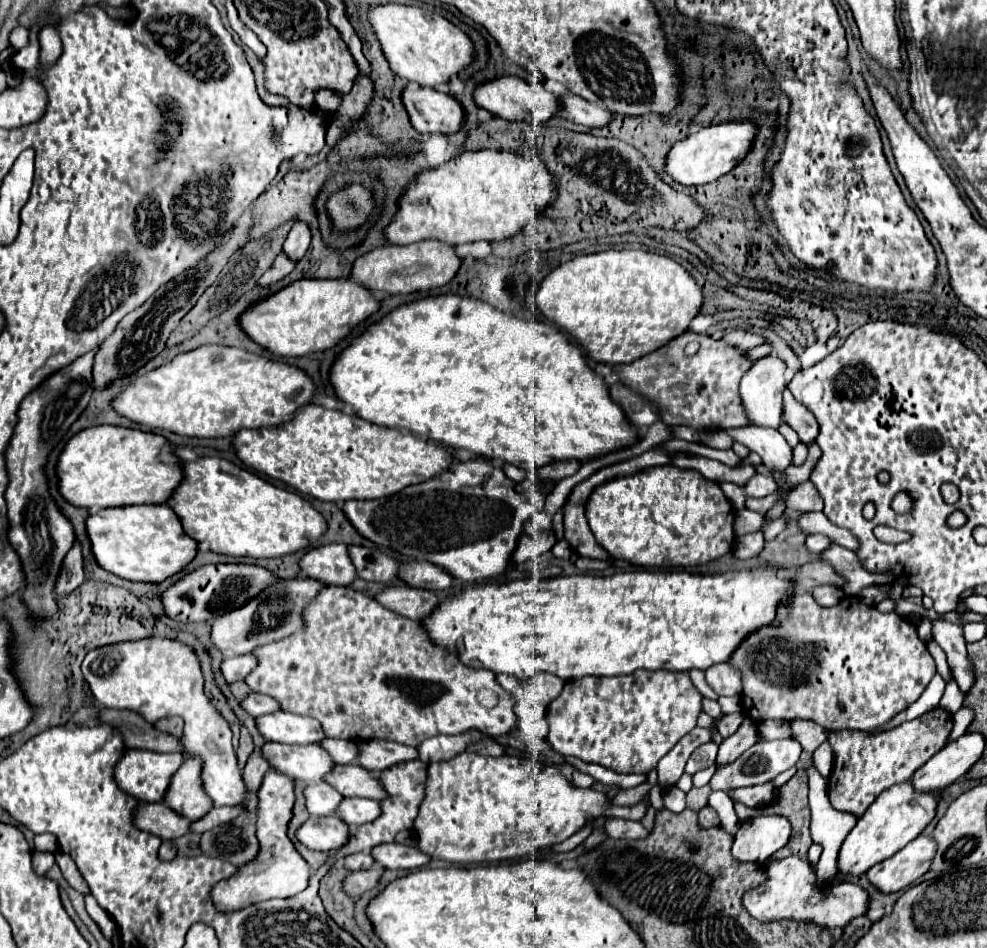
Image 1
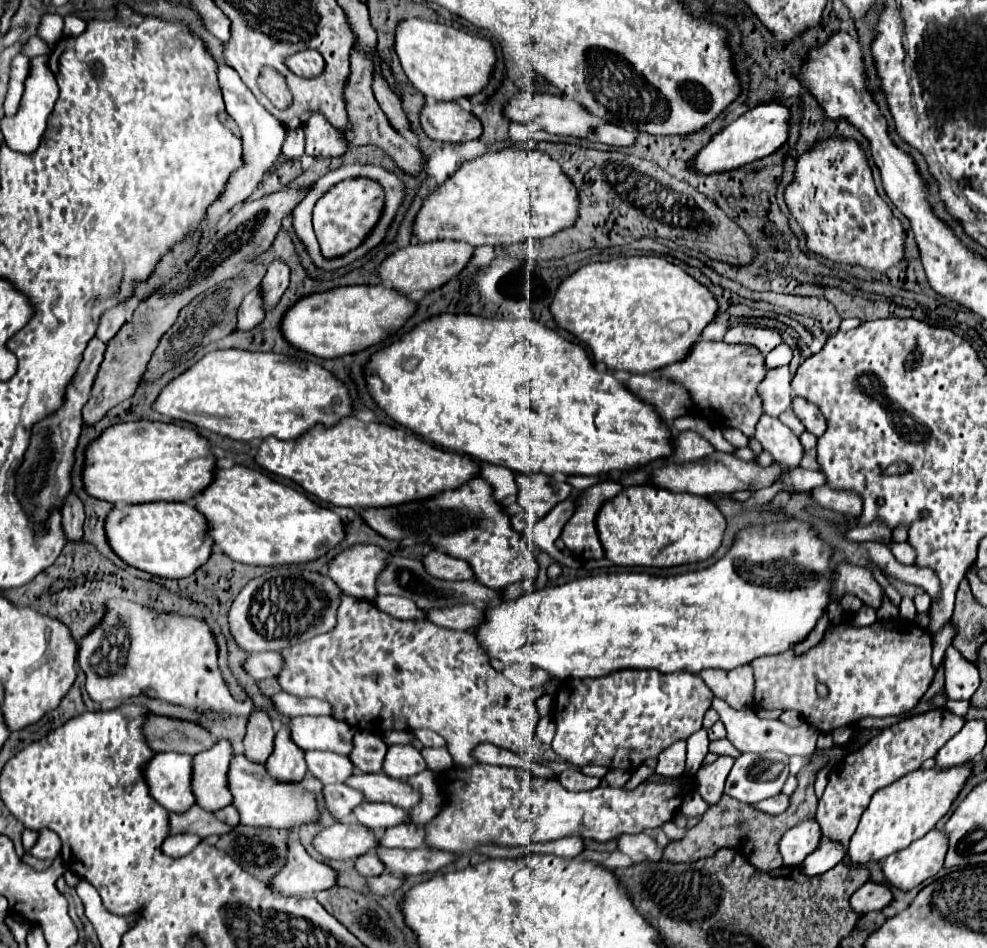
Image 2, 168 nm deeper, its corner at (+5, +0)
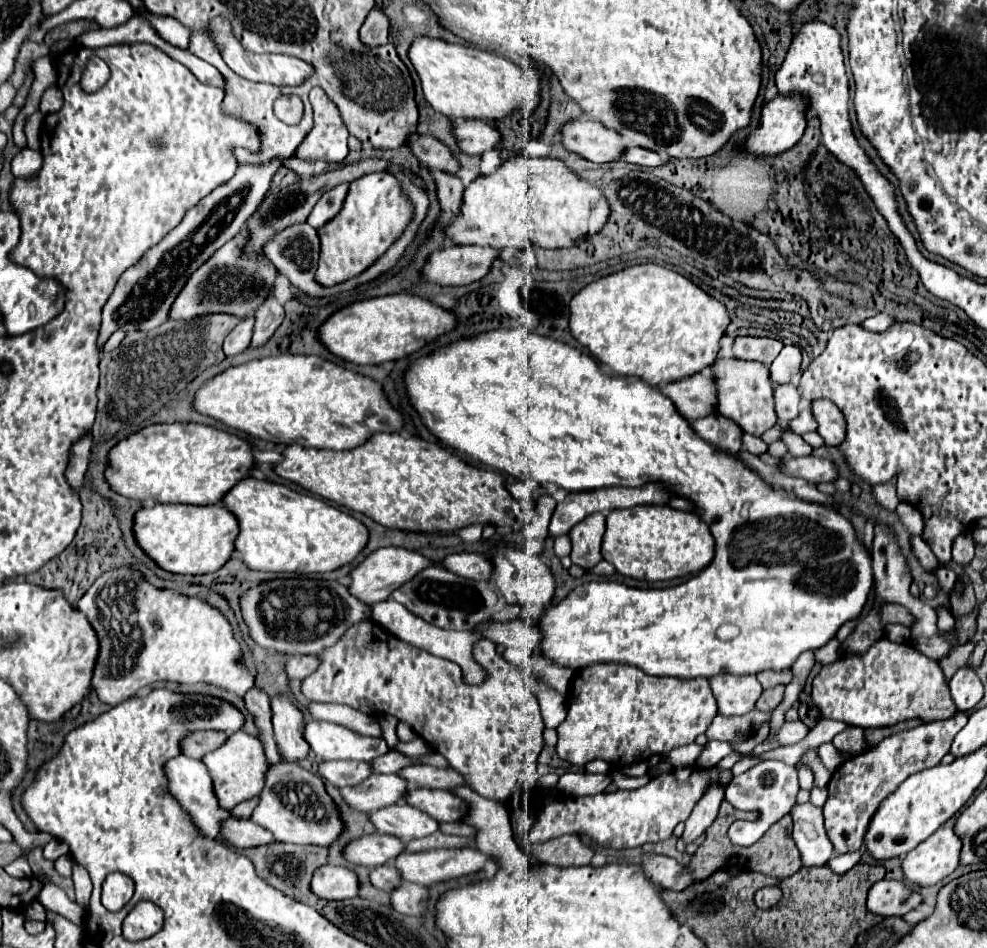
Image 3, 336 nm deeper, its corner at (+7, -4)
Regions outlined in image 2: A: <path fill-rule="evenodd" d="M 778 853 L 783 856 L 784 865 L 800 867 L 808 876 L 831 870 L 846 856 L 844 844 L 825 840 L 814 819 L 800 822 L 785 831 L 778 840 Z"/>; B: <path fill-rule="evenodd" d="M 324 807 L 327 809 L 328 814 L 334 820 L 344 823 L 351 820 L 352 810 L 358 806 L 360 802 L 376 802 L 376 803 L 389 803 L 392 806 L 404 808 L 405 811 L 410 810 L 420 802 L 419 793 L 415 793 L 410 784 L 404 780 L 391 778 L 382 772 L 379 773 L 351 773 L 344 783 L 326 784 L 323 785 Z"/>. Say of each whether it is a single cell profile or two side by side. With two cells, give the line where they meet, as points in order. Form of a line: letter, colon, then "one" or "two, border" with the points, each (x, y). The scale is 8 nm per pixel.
A: two, border (823, 838), (815, 849), (800, 862), (800, 866)
B: two, border (343, 783), (358, 790), (364, 800)

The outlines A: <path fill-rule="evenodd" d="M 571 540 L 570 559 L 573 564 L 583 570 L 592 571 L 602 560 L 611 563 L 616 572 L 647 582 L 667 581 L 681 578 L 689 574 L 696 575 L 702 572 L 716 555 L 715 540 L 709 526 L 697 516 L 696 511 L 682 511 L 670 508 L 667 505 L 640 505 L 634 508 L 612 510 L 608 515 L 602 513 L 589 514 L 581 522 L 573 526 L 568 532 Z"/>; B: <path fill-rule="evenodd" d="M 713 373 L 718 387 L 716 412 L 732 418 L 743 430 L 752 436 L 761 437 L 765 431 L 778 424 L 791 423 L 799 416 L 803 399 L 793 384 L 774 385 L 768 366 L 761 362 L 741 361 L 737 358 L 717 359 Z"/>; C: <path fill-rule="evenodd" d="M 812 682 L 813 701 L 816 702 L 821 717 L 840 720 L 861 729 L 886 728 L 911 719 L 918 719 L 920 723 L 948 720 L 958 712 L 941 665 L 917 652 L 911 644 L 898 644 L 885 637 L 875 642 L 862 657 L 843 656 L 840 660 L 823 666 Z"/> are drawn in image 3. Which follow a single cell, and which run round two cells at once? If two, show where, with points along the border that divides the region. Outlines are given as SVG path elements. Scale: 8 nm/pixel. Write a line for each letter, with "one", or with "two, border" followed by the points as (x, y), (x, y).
A: two, border (606, 515), (605, 529), (601, 538), (601, 555), (604, 559)
B: two, border (775, 386), (773, 388), (774, 410), (779, 423)
C: one

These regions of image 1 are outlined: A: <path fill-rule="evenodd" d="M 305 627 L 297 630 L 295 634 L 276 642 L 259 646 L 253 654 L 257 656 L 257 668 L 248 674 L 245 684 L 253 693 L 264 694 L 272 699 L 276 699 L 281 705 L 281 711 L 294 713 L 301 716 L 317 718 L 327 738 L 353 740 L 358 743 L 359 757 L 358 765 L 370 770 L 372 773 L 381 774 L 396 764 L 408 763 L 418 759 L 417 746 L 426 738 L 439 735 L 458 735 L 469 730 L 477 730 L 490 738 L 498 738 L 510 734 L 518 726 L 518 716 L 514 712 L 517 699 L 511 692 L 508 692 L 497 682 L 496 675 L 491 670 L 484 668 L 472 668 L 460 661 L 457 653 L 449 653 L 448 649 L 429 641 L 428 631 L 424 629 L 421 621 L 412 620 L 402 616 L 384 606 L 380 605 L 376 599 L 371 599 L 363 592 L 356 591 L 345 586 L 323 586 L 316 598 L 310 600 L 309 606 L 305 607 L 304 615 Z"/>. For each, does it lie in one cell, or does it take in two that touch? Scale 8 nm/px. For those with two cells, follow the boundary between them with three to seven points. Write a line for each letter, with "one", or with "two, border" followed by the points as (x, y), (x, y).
A: two, border (358, 743), (367, 739), (380, 738), (382, 740), (397, 741), (415, 748)

